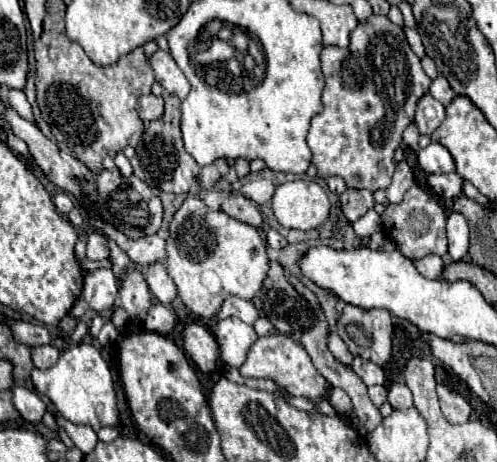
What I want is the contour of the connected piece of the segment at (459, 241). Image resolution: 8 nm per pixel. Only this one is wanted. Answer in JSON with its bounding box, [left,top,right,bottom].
[447,210,469,260]

